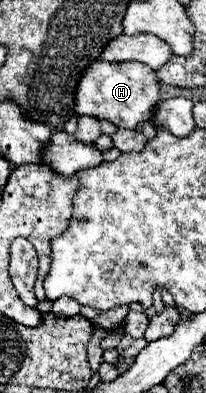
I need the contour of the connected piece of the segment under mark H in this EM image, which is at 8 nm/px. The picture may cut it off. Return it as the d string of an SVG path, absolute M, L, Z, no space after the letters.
M95 60L85 72L81 72L81 80L77 82L75 92L75 114L93 116L111 120L117 128L135 128L139 122L151 120L153 106L159 96L159 80L153 74L153 68L137 62L121 62L109 64L103 60Z

